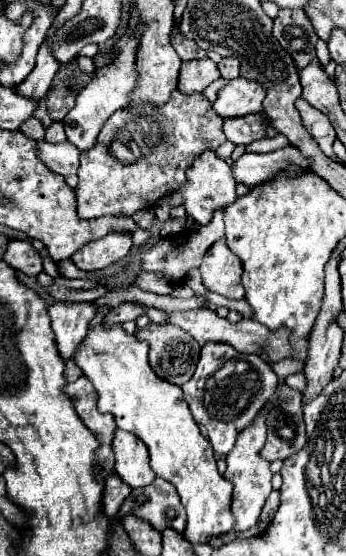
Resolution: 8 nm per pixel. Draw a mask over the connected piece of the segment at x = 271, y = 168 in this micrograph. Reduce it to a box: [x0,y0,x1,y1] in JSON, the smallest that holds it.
[231,144,307,188]

